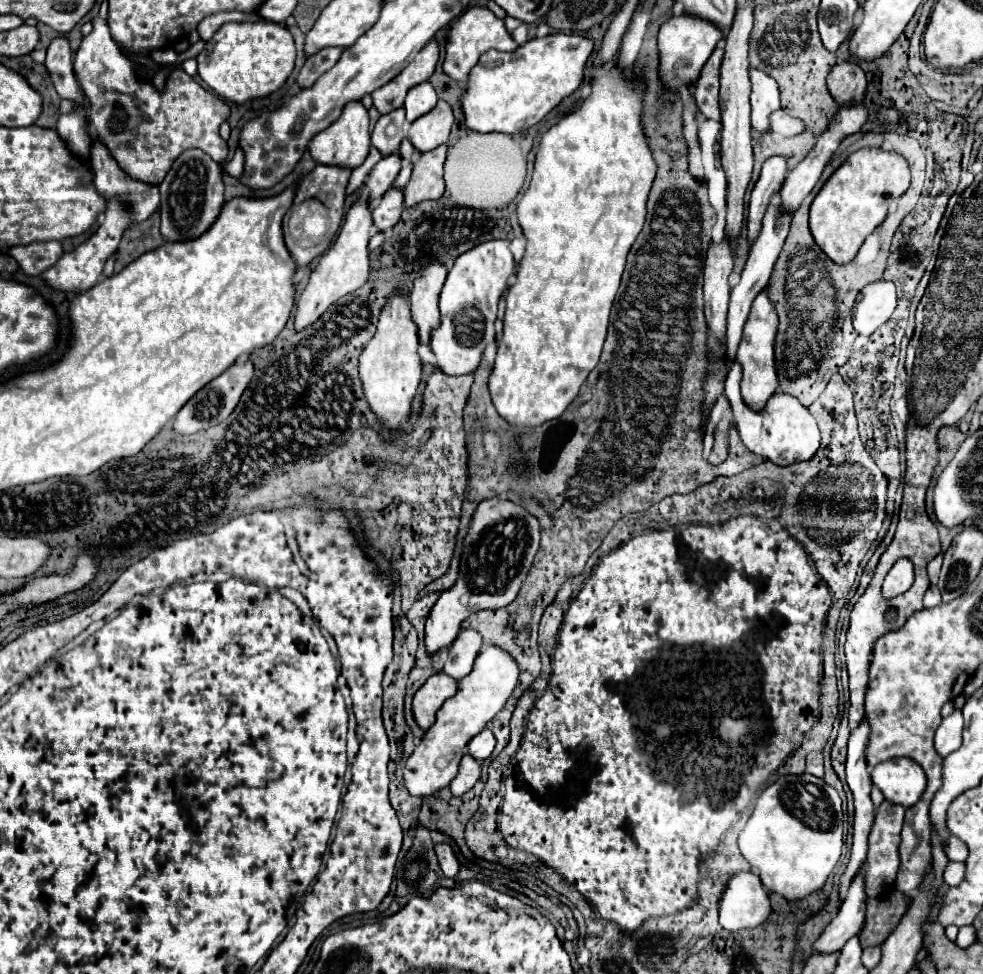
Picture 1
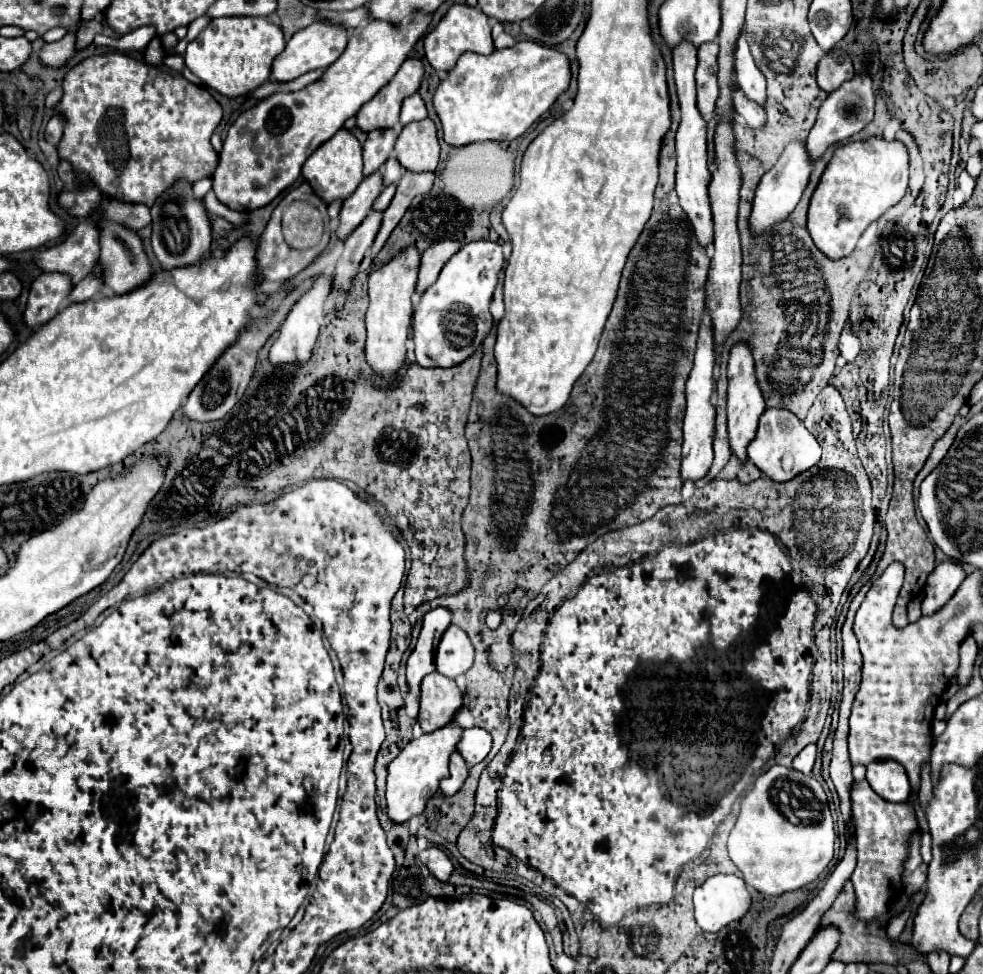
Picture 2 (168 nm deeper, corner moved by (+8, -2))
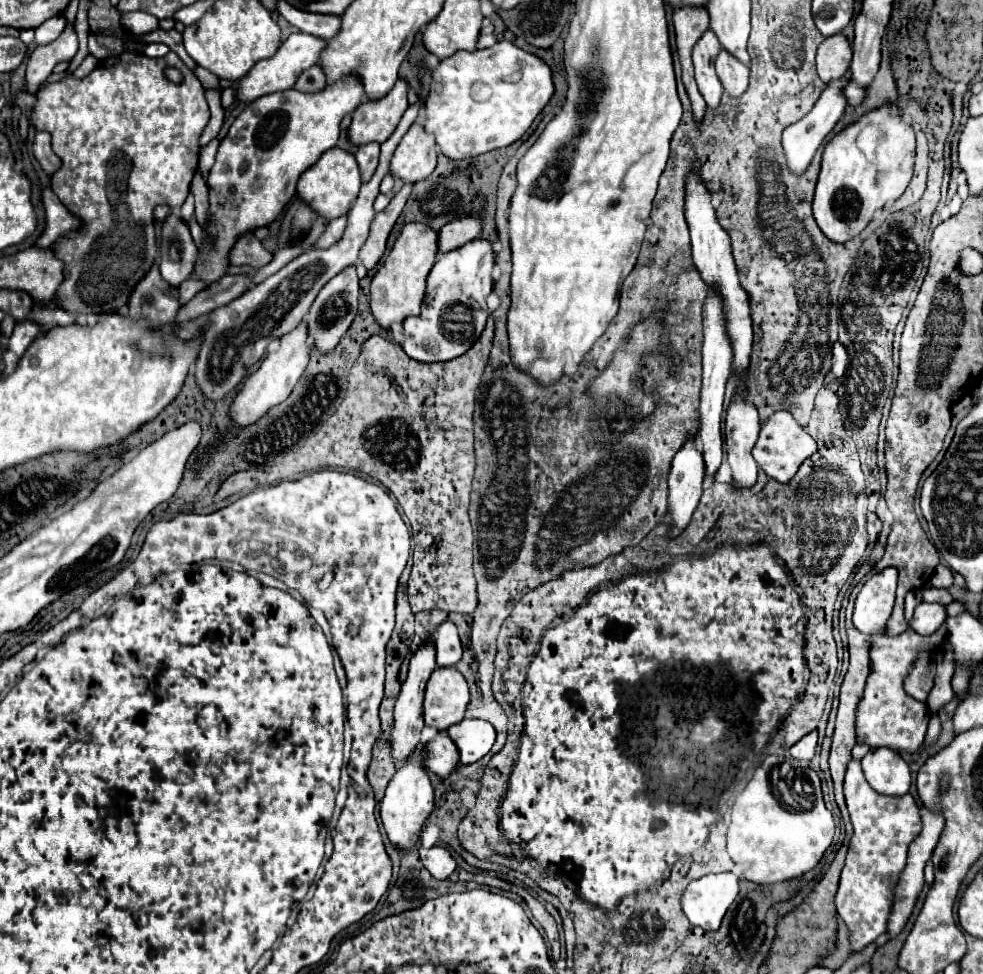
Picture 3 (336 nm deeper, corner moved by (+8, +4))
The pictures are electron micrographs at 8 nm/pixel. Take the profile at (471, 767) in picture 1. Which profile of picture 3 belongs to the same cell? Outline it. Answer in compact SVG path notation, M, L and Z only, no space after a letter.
M436 735L424 743L424 767L436 773L440 779L446 779L458 765L458 749L448 735Z

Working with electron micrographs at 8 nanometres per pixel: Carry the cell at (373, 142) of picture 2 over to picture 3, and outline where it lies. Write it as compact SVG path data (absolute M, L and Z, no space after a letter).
M362 145L356 153L356 161L362 173L362 183L368 183L370 177L374 175L378 167L378 155L380 155L380 145Z

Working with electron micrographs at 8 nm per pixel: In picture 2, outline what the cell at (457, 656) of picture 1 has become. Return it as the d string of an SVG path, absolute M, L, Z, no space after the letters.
M450 625L436 649L438 673L456 679L458 675L464 675L472 667L472 663L474 663L474 645L468 633L456 625Z

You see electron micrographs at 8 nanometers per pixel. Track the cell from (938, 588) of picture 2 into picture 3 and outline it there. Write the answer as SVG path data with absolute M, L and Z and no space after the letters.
M920 603L914 609L914 617L908 627L920 635L932 635L946 621L944 605L938 603Z

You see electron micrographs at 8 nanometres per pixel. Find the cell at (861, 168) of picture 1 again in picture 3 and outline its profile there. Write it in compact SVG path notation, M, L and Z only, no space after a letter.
M886 103L836 133L822 153L822 169L814 195L814 217L824 235L836 243L856 237L888 201L898 199L914 169L916 139L910 123L904 123L898 111Z

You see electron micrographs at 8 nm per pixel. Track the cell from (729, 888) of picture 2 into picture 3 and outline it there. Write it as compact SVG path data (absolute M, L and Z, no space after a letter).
M716 873L692 881L686 887L680 903L684 915L694 927L716 931L736 895L738 877L734 873Z

